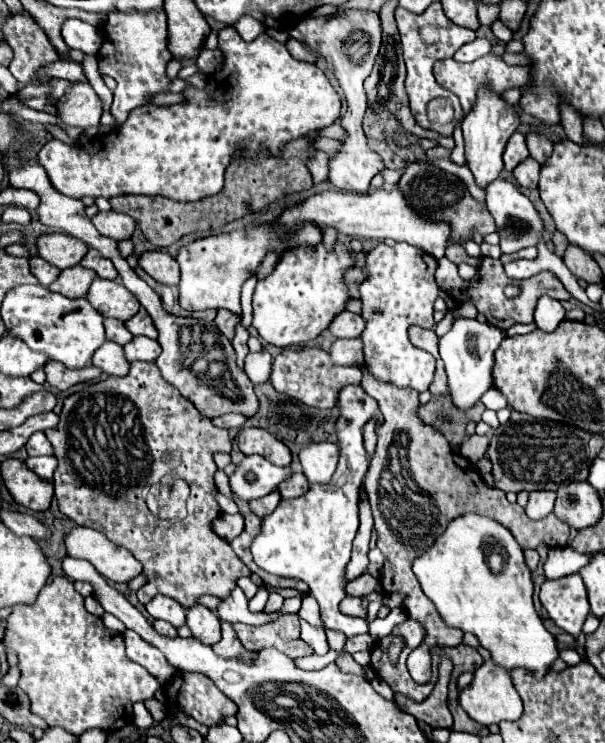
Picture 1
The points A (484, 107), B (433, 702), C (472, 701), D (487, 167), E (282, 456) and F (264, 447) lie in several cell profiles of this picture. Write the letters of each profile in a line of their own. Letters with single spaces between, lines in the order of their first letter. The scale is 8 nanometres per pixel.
A D
B
C
E F

